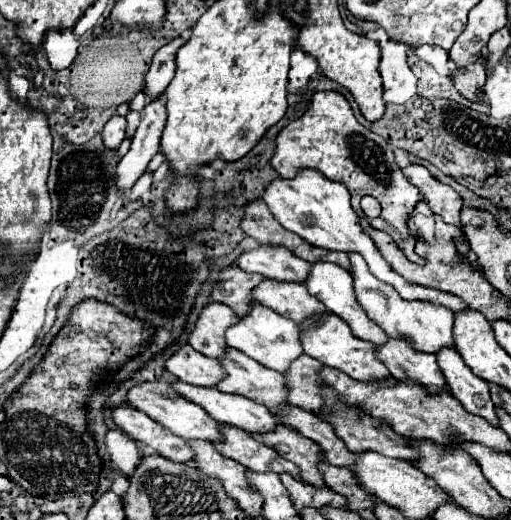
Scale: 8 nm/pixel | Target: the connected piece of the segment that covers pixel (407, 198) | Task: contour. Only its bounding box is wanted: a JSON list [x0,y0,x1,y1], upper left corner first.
[271,92,427,264]

